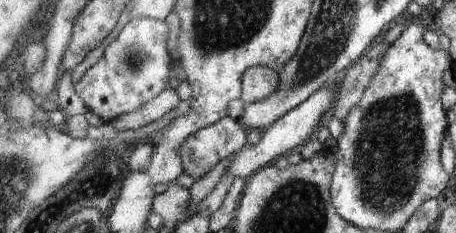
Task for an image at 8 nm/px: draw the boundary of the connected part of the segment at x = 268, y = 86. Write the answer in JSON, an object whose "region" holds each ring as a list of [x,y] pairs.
{"region":[[[250,67],[242,75],[241,94],[239,99],[243,103],[253,103],[253,101],[261,101],[267,95],[271,95],[277,87],[277,72],[269,67]]]}

